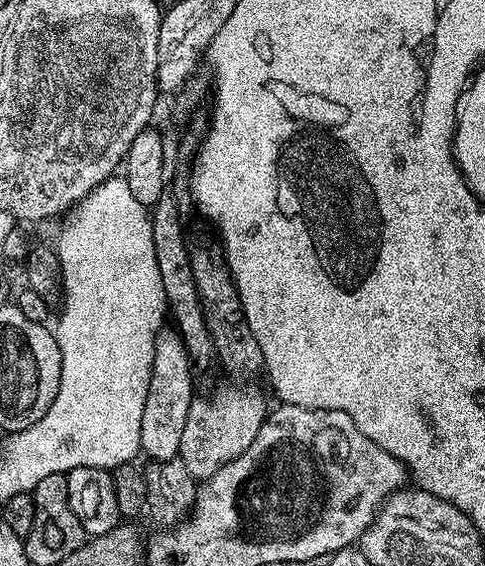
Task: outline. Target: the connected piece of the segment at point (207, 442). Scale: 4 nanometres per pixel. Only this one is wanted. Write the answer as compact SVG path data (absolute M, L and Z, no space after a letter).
M227 383L220 389L212 391L208 397L196 396L189 407L189 415L185 424L185 431L182 432L178 460L185 463L185 467L189 467L189 475L195 477L196 482L202 483L208 477L214 475L222 465L229 463L233 459L237 459L237 455L241 455L241 451L245 451L245 447L249 447L249 443L253 443L253 439L257 439L257 431L261 431L261 423L269 412L269 404L263 398L263 393L259 389L254 389L251 383Z

